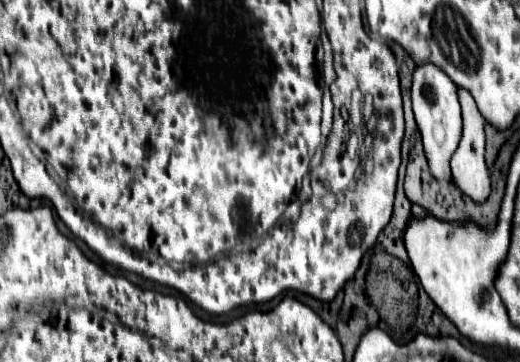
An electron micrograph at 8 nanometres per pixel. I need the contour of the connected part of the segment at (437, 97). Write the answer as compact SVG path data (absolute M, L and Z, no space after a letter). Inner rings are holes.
M431 63L419 65L413 73L411 101L413 101L413 113L415 113L415 121L423 139L423 149L425 149L431 175L439 181L453 181L449 159L461 141L461 129L463 129L461 105L457 99L457 85L435 65Z

